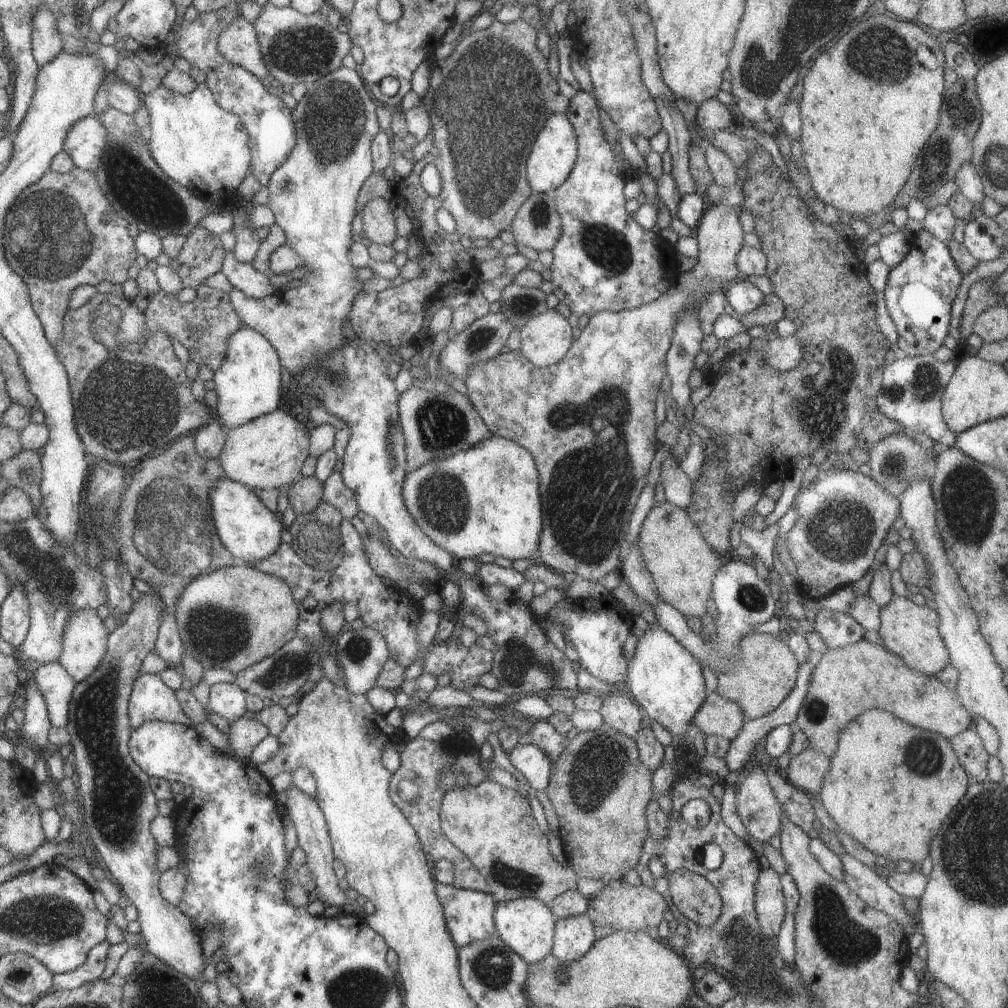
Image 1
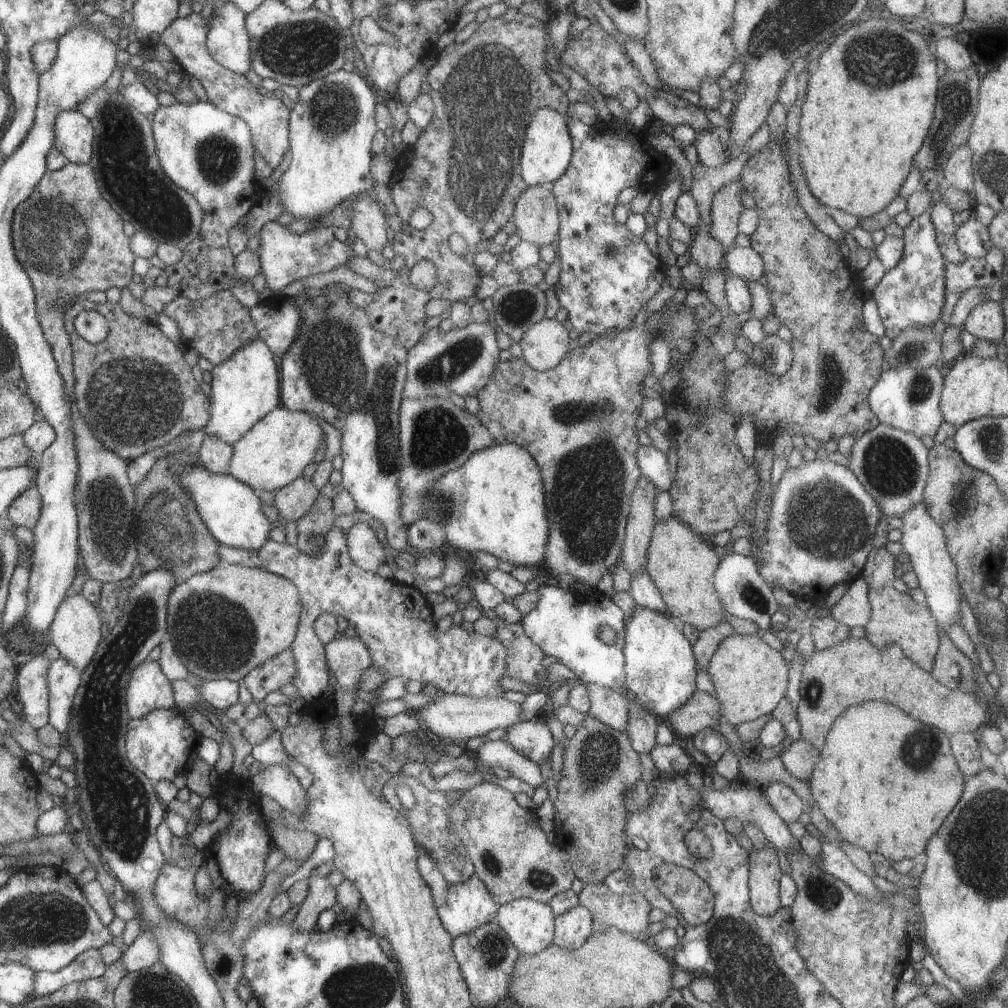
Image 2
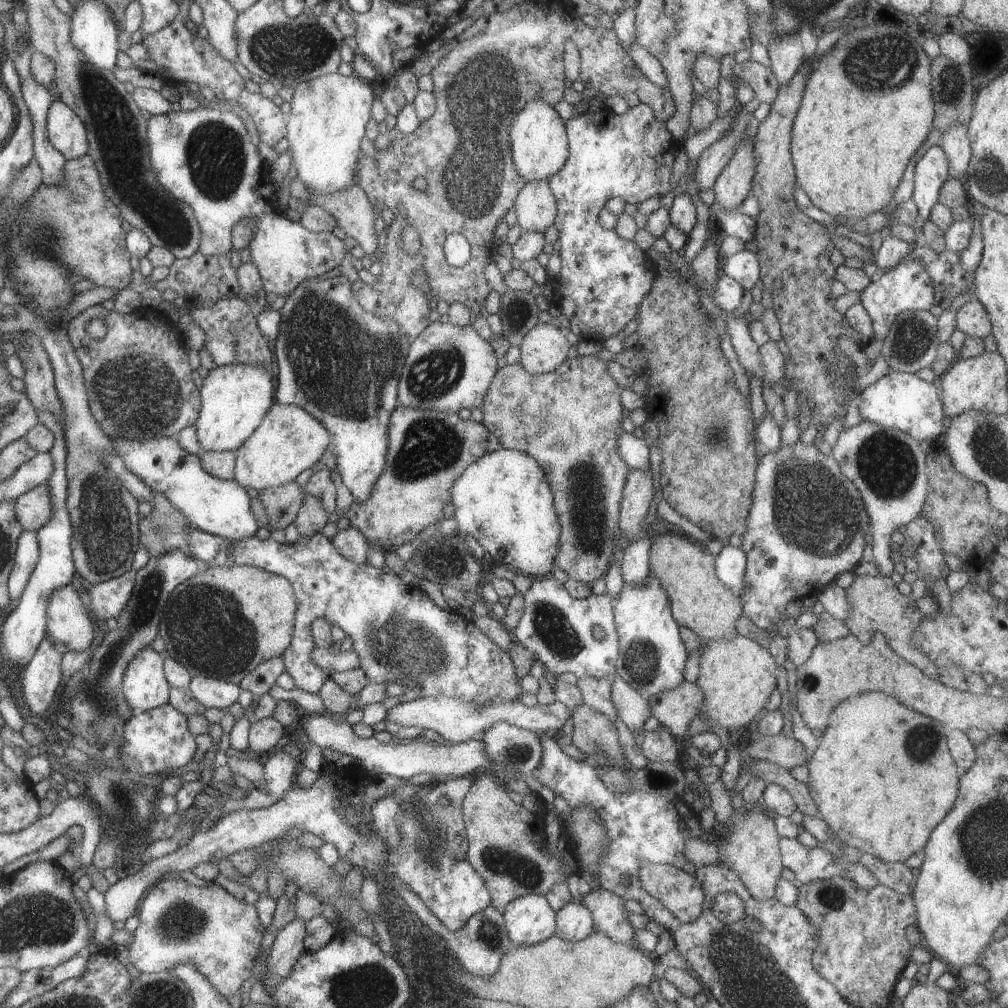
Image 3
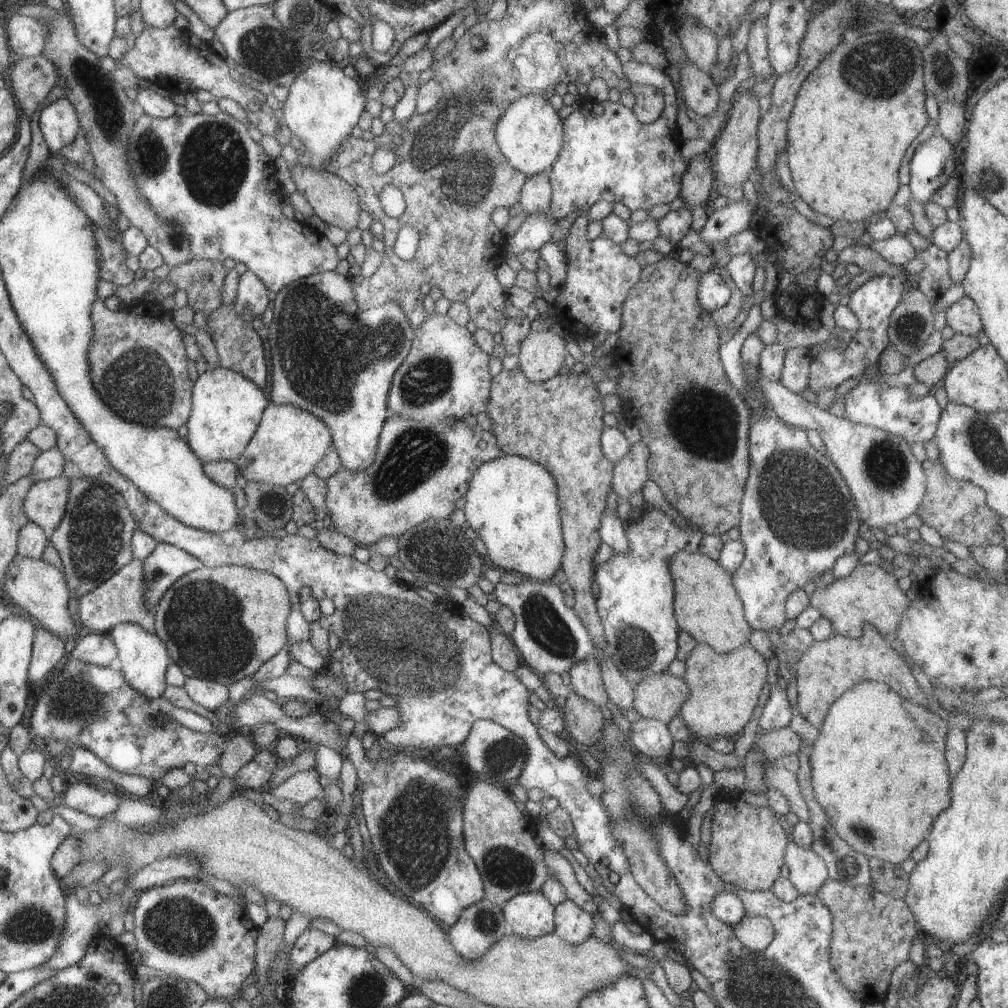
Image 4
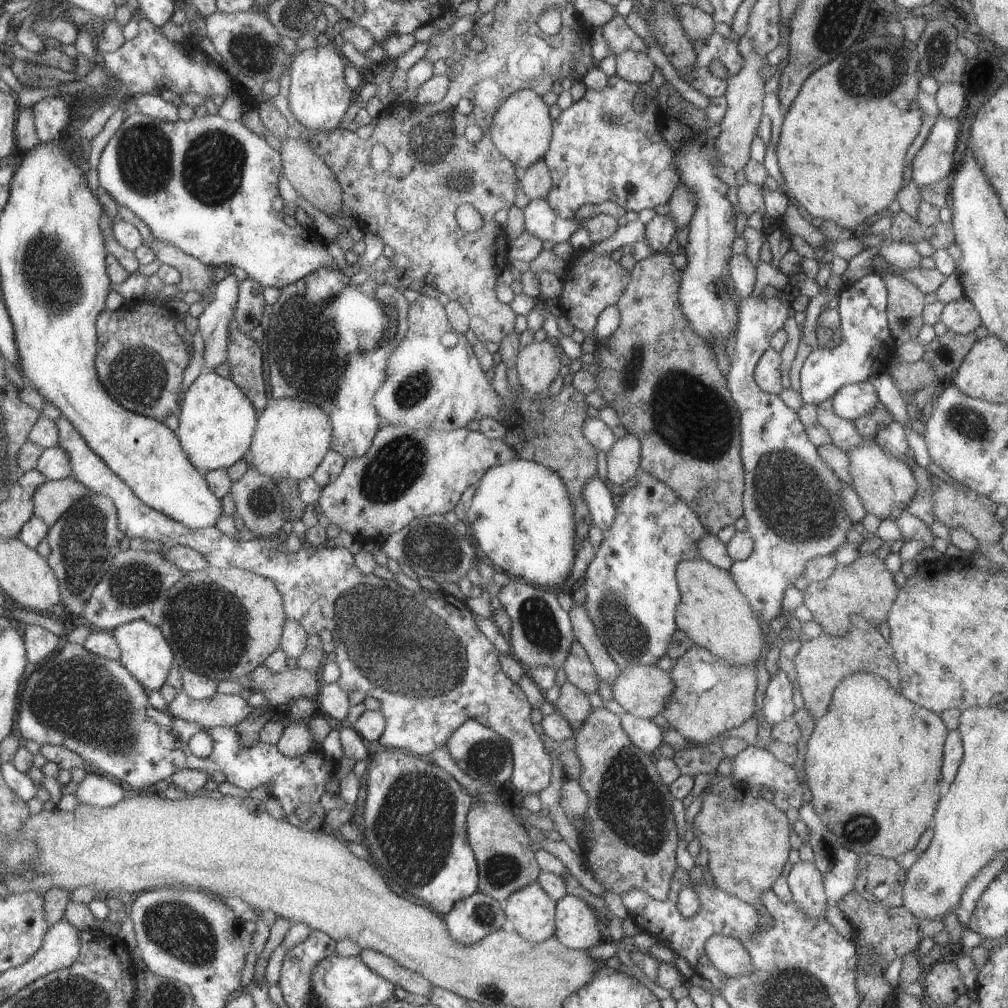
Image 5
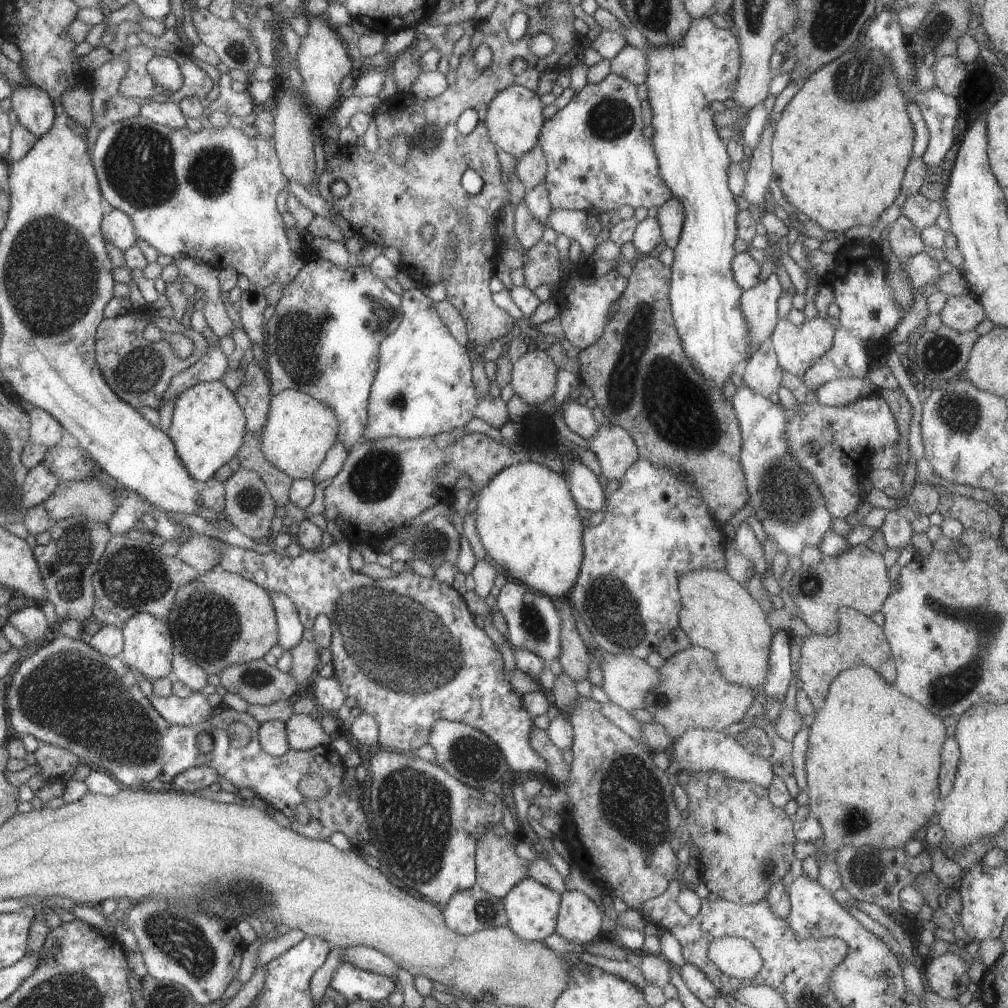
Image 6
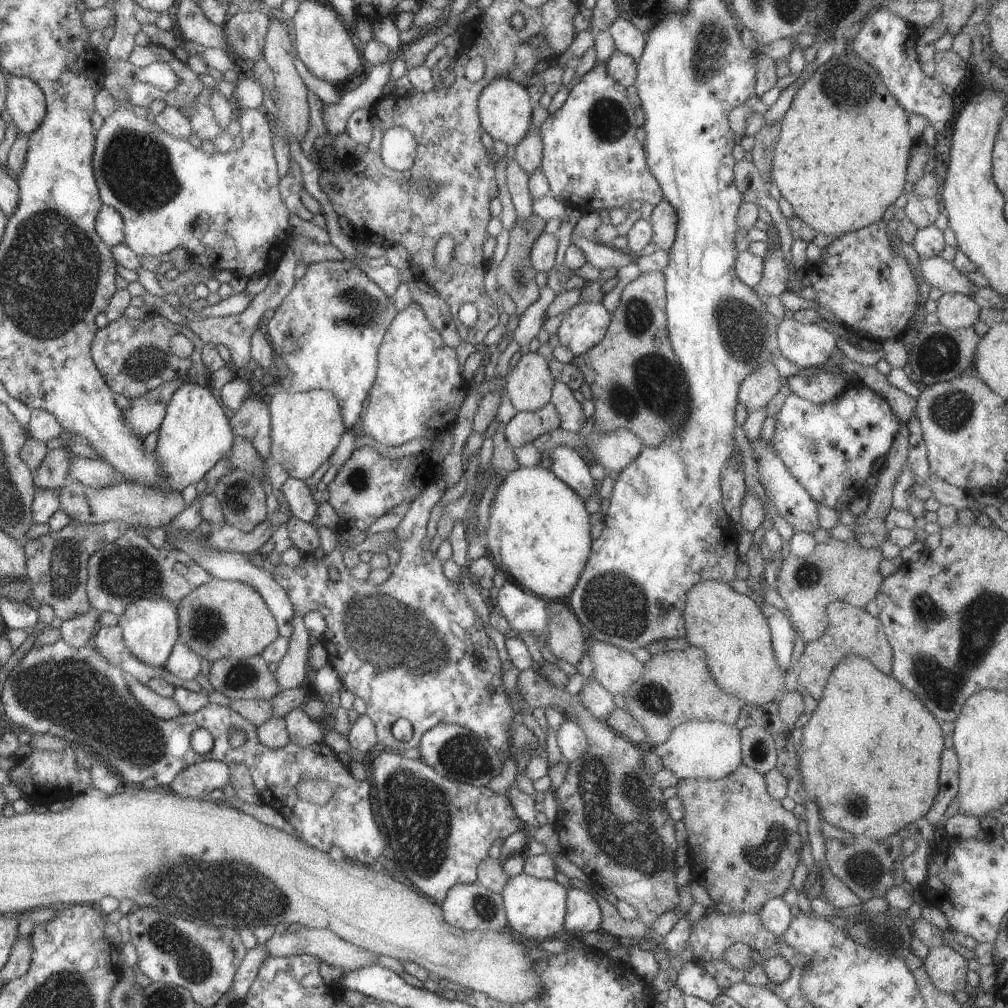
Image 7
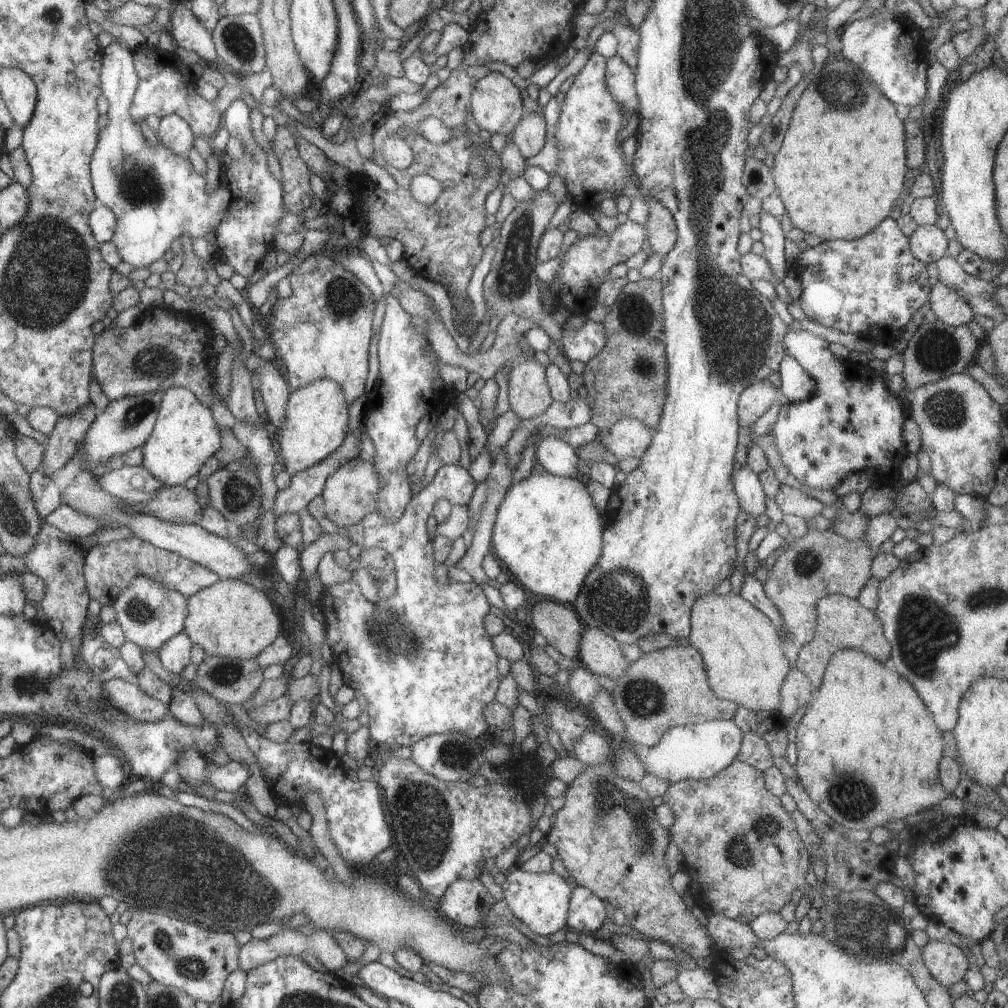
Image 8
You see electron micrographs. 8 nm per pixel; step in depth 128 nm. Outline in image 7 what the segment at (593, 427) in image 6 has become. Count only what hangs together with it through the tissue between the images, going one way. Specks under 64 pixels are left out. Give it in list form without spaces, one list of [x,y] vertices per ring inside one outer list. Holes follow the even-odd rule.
[[[554,380],[550,392],[550,403],[553,404],[559,416],[560,428],[571,433],[578,433],[585,422],[581,405],[573,398],[572,390],[569,390],[561,380]]]

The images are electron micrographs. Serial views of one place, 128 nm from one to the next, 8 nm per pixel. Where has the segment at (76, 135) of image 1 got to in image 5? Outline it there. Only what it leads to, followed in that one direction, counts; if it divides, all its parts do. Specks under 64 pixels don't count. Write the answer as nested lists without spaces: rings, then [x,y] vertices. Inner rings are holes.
[[[50,97],[31,106],[39,143],[58,141],[70,124],[73,108],[60,97]]]

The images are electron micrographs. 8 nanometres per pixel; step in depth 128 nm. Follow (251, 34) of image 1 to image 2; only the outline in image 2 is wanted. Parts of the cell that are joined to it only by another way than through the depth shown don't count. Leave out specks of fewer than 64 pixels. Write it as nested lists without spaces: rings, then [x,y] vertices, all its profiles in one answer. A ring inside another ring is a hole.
[[[231,1],[213,6],[206,37],[206,48],[213,61],[239,75],[245,75],[252,68],[245,18]]]

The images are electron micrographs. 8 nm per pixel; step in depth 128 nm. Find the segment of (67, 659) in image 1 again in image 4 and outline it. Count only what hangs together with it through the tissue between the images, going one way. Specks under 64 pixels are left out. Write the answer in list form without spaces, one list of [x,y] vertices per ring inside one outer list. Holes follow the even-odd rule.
[[[15,556],[7,568],[2,588],[6,600],[17,604],[21,610],[33,618],[37,626],[55,634],[63,642],[79,640],[85,632],[76,618],[69,616],[67,612],[67,602],[69,602],[71,592],[67,587],[64,575],[47,562],[41,559],[30,560]]]

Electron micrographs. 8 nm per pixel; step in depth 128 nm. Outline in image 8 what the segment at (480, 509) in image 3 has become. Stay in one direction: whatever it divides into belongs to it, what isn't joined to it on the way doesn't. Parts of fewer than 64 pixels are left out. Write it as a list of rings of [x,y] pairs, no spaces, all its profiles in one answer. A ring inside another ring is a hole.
[[[549,473],[541,476],[530,474],[510,485],[496,510],[491,552],[509,577],[521,585],[532,599],[549,599],[572,606],[585,576],[601,556],[604,526],[601,525],[600,513],[597,512],[584,483],[575,478],[563,478]]]

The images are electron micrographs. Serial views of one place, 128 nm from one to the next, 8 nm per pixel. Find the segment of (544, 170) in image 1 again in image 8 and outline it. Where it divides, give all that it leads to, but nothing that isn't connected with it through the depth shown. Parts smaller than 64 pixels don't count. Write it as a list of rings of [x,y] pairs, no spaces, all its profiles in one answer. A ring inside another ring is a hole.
[[[489,72],[476,80],[469,108],[479,129],[509,136],[525,113],[519,89],[502,73]]]

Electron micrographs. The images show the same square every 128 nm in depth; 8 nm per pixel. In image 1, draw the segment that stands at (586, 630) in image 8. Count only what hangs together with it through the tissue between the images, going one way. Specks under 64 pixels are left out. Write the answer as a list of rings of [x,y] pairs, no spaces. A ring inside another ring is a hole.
[[[713,691],[695,714],[692,728],[706,736],[721,736],[731,742],[739,735],[743,724],[744,715],[739,704],[723,699]]]

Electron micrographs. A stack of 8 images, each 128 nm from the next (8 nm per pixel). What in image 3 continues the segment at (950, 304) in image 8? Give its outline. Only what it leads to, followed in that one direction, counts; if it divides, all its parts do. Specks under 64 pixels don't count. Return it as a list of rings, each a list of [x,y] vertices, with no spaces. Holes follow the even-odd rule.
[[[976,300],[966,302],[956,311],[955,325],[967,337],[983,339],[991,333],[991,324],[985,308]]]

